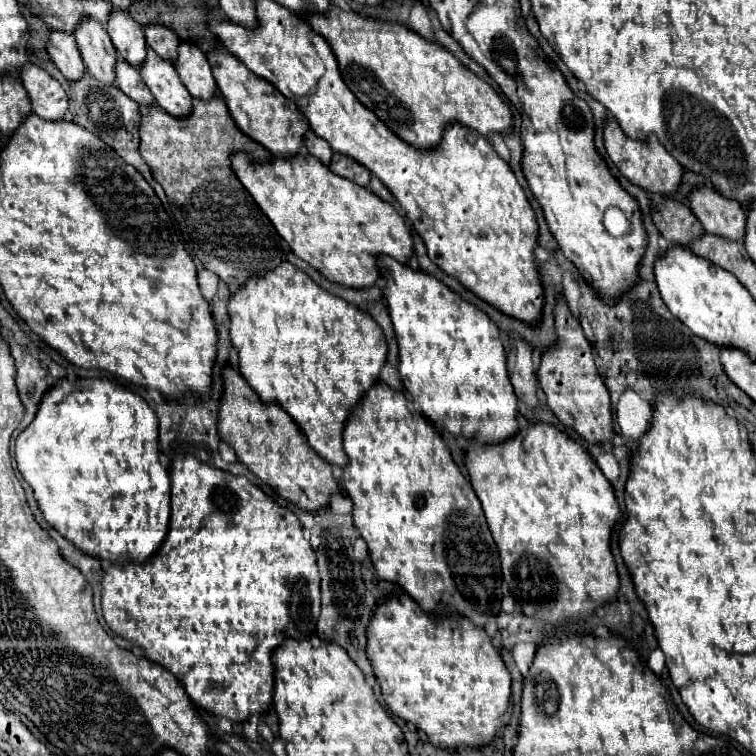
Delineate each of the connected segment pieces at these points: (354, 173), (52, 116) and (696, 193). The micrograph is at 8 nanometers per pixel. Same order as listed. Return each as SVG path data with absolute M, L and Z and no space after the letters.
M335 152L333 158L331 158L329 168L331 168L335 174L353 180L353 182L359 184L359 186L367 186L367 184L369 184L371 172L369 172L365 166L361 166L357 160L353 160L353 158L345 156L345 154L337 154L337 152Z
M25 64L19 78L31 98L33 112L45 120L61 120L67 112L67 94L61 84L35 64Z
M705 184L691 188L689 206L707 232L729 240L743 240L745 210L737 200L725 198L717 188Z

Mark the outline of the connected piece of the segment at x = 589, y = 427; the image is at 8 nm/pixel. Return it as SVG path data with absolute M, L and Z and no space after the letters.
M559 294L553 308L555 318L555 344L541 352L541 364L537 372L537 382L545 394L545 400L553 414L565 424L575 428L587 442L601 444L613 438L613 418L611 400L607 386L597 370L593 346L585 338L579 320L569 310L565 298Z

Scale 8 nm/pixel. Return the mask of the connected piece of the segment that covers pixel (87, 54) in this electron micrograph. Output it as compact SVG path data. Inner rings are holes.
M83 20L79 28L73 32L77 40L77 48L83 56L85 68L103 84L113 84L115 74L113 66L117 62L117 52L115 46L107 34L107 30L95 20Z

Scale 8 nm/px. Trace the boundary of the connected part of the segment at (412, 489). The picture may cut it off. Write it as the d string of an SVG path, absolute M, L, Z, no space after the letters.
M379 380L359 402L351 408L351 416L343 428L343 448L349 456L343 468L343 490L353 500L353 522L369 546L369 558L377 574L401 586L425 612L431 612L441 602L459 610L473 624L483 626L491 614L501 610L503 578L497 546L479 498L453 462L441 434L415 410L403 392Z

